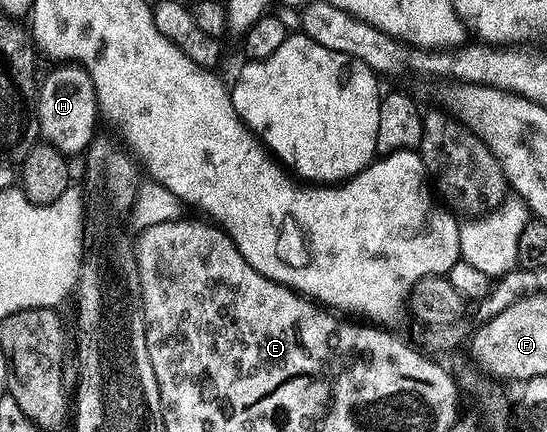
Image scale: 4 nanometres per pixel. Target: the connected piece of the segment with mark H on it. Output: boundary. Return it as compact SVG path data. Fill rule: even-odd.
M65 63L55 69L47 78L42 78L37 89L37 112L39 115L39 131L42 140L55 148L58 153L64 155L79 155L86 150L87 146L95 140L97 130L95 121L100 120L99 104L95 98L93 79L83 69L74 63Z

